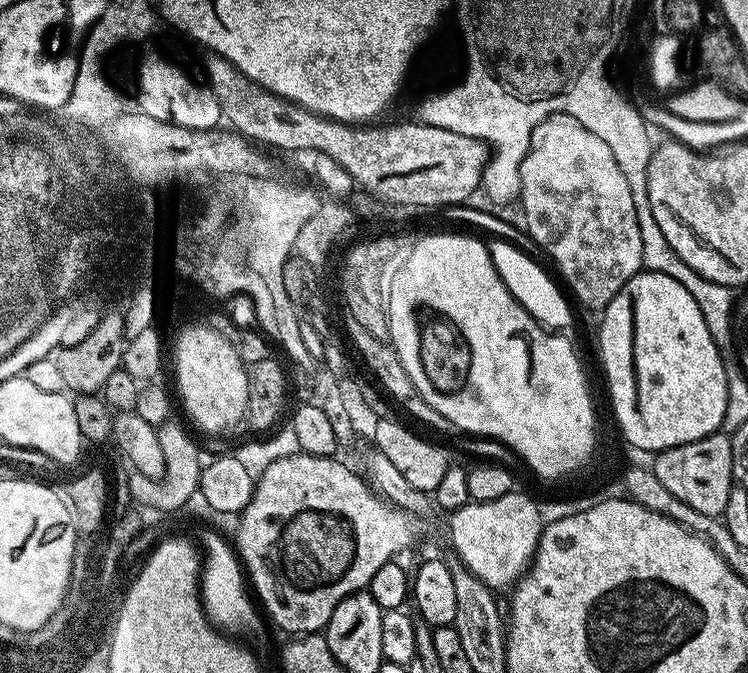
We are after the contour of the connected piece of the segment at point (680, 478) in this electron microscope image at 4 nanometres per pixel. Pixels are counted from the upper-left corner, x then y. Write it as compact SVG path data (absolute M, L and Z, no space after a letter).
M723 431L711 432L706 438L686 442L682 446L667 448L655 453L651 461L652 473L674 494L682 498L686 506L694 506L707 516L719 517L728 511L728 499L732 489L732 438Z

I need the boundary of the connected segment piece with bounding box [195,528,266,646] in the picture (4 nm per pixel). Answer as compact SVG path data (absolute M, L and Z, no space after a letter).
M202 528L196 536L196 544L202 557L200 600L203 602L204 613L206 613L209 623L219 631L231 635L243 632L246 637L256 641L258 645L264 645L266 632L262 620L256 612L257 605L250 597L246 574L233 543L229 539L227 541L225 536L214 528Z

